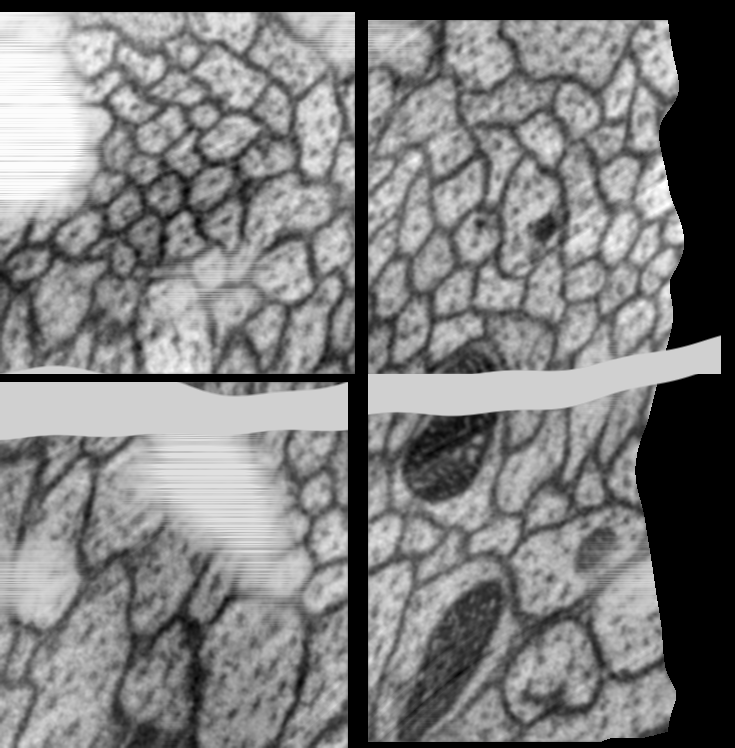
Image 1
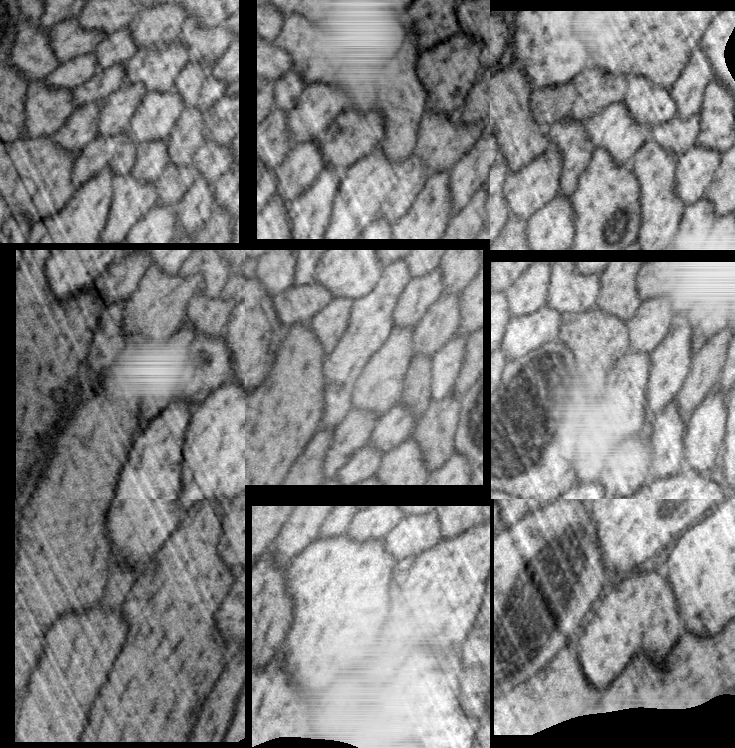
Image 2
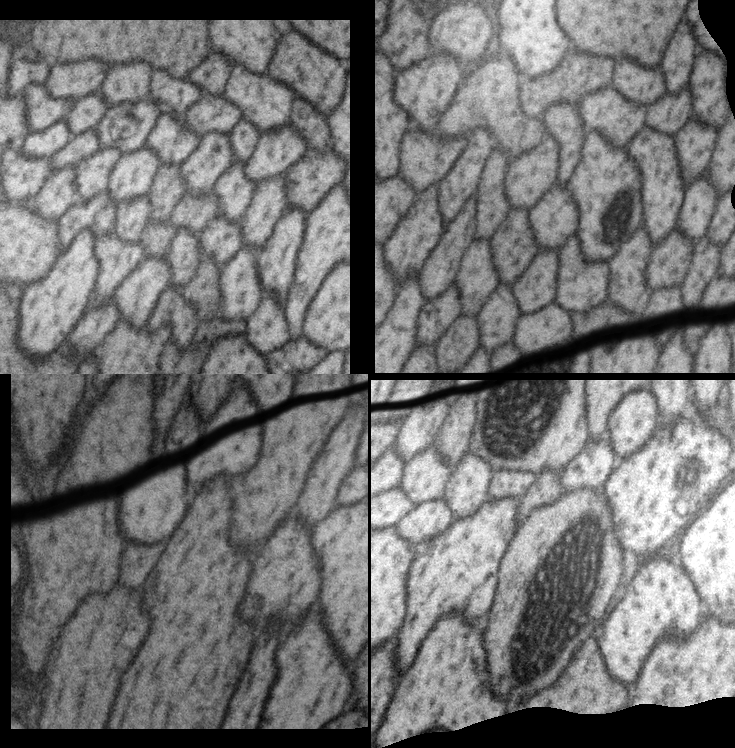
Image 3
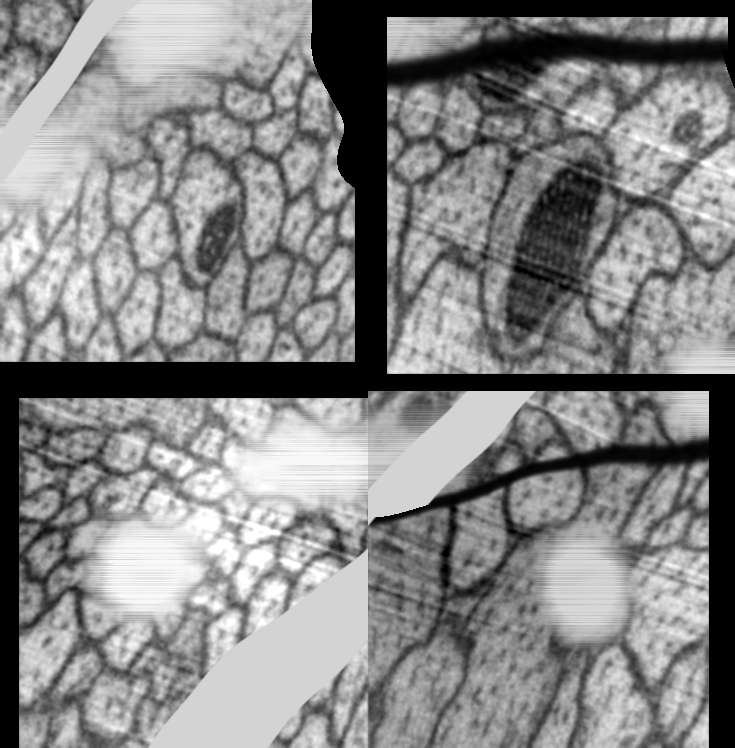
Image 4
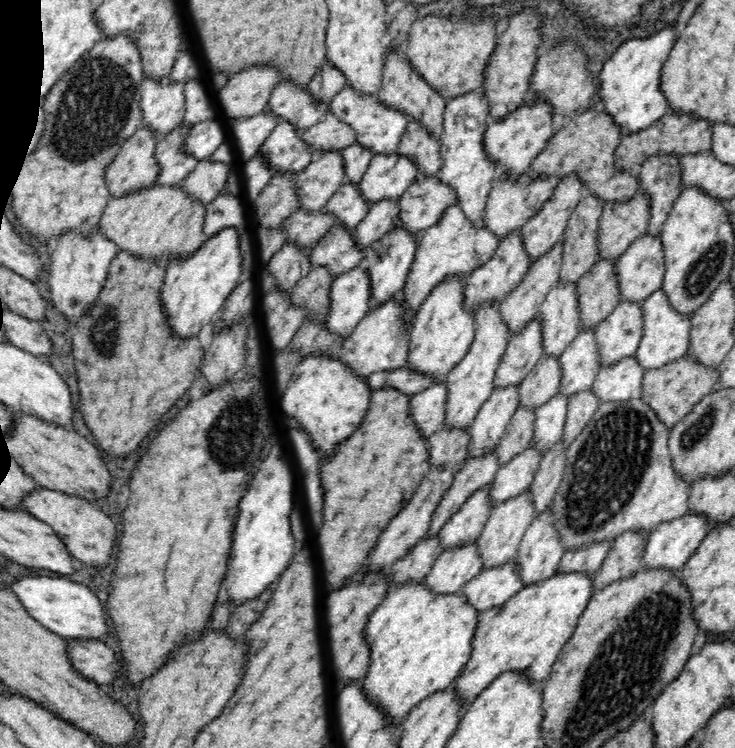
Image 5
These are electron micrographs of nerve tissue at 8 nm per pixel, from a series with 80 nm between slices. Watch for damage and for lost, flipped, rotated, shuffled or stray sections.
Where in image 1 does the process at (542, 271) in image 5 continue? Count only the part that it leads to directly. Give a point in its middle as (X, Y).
(374, 257)

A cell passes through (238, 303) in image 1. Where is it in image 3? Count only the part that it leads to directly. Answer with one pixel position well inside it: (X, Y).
(299, 358)

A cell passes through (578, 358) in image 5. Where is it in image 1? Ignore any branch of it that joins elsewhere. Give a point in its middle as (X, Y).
(412, 329)

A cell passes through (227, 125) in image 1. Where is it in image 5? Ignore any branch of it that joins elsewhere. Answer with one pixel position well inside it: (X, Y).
(387, 178)

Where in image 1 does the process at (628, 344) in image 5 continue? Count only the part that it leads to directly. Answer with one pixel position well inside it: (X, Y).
(454, 297)

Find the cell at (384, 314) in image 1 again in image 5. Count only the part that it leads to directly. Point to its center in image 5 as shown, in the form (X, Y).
(560, 326)

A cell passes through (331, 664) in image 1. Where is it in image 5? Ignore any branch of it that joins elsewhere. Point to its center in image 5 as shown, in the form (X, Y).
(525, 635)

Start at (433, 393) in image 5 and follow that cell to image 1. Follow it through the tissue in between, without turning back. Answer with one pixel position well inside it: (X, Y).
(265, 335)

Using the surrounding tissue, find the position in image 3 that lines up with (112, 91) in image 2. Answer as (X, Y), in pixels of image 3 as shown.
(81, 170)

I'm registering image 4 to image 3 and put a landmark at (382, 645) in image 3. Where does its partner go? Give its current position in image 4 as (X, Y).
(684, 672)

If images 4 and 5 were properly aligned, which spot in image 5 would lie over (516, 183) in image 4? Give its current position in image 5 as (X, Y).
(584, 627)

